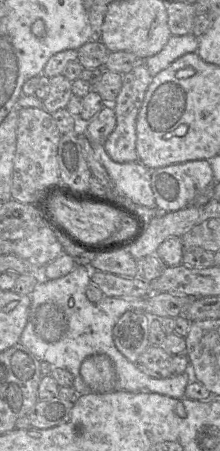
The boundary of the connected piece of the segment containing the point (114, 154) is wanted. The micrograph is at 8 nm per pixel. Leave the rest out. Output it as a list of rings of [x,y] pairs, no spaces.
[[[144,61],[123,75],[114,108],[116,127],[104,143],[108,155],[118,163],[139,161],[136,121],[152,78]]]

